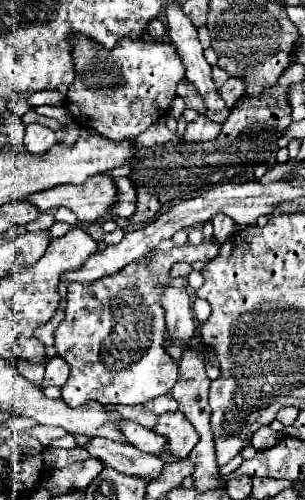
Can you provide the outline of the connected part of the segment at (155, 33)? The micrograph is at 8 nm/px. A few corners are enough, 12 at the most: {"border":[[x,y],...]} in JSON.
{"border":[[153,19],[147,25],[151,39],[163,39],[167,29],[163,21]]}

